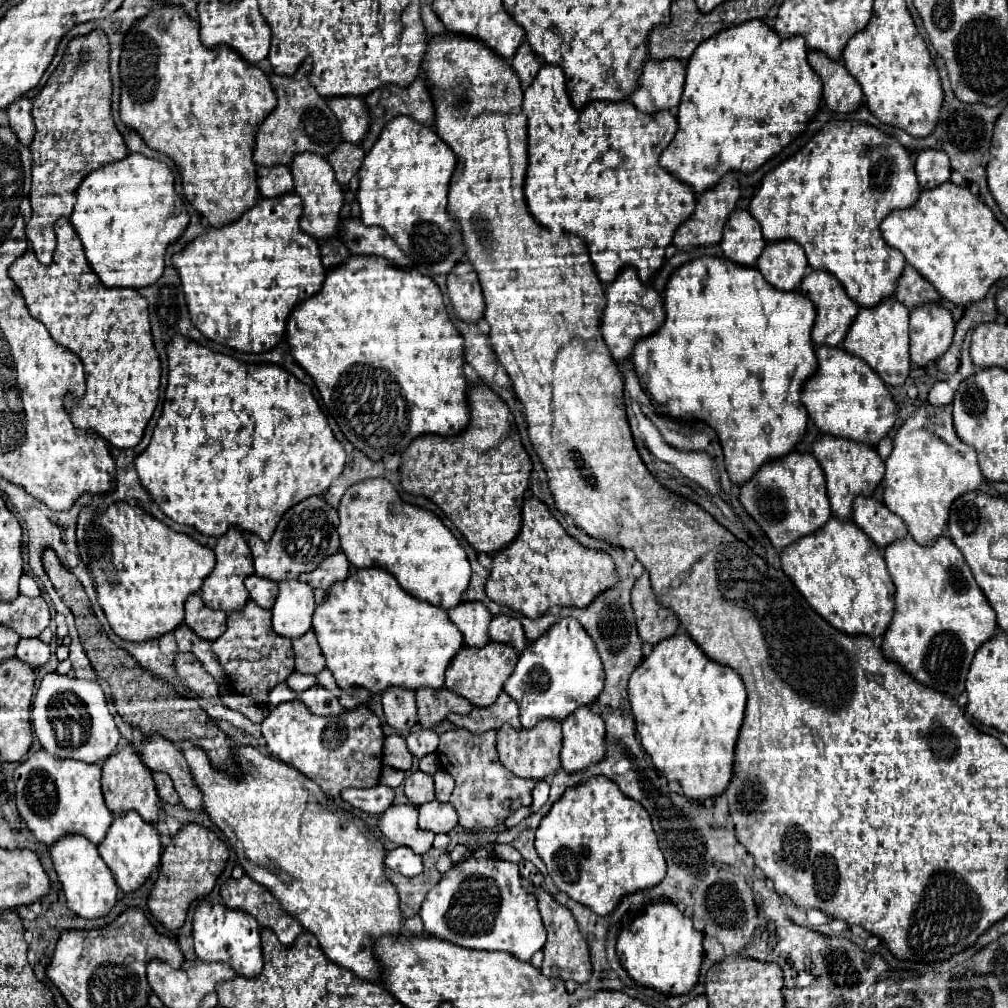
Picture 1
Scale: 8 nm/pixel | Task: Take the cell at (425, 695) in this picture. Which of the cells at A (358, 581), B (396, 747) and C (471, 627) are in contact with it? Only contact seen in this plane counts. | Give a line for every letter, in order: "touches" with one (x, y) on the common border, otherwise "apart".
A: touches (430, 688)
B: apart
C: apart

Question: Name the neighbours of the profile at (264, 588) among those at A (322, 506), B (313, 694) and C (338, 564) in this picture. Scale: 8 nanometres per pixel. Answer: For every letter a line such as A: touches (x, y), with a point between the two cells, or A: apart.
A: touches (265, 578)
B: apart
C: apart

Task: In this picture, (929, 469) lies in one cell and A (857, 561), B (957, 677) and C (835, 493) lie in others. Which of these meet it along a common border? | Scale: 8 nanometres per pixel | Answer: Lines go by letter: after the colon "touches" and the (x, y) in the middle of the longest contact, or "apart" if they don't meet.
A: apart
B: touches (923, 544)
C: touches (884, 472)

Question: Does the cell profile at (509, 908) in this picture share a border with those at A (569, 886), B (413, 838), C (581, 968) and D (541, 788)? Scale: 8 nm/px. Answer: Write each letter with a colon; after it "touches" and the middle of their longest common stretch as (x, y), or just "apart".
A: apart
B: apart
C: touches (538, 910)
D: apart

